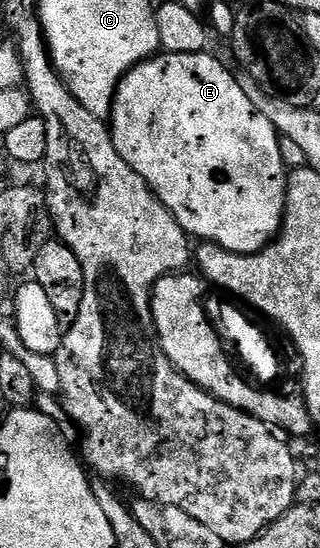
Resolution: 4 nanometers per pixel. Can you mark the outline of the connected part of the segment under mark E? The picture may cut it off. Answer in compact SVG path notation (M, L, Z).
M157 53L130 68L112 98L110 130L122 161L146 181L193 240L217 243L230 253L253 255L280 234L289 177L280 152L280 136L268 118L254 109L250 97L242 93L239 78L232 76L212 53Z

